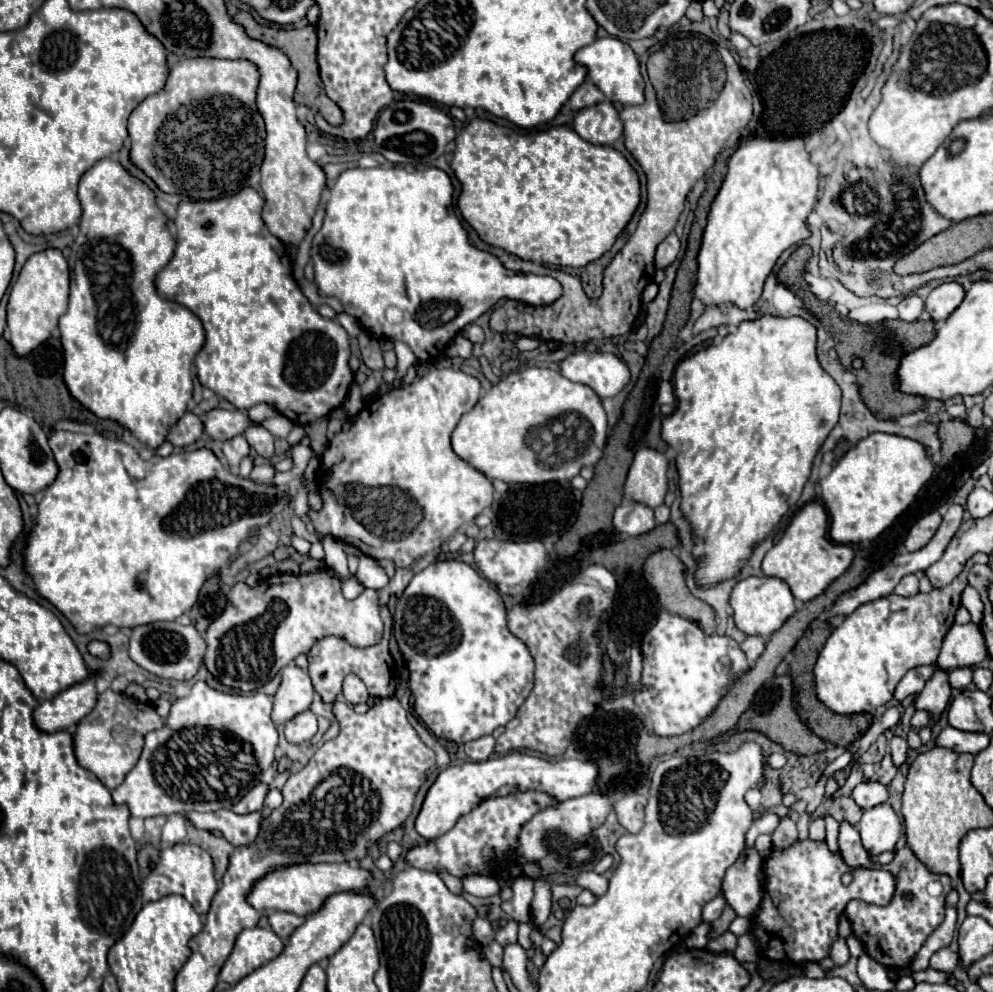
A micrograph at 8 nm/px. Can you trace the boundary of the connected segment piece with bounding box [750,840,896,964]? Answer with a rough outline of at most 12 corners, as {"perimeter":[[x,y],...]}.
{"perimeter":[[826,842],[764,858],[750,932],[776,962],[820,962],[854,898],[884,906],[896,880],[852,870]]}

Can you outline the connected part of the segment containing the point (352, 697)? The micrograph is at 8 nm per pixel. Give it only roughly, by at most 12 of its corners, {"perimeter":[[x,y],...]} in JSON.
{"perimeter":[[354,674],[346,676],[342,694],[346,702],[368,702],[364,682]]}

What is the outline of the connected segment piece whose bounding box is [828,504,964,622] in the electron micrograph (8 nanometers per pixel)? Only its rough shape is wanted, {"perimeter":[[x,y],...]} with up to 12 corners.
{"perimeter":[[950,504],[940,528],[918,552],[894,556],[856,590],[834,602],[828,622],[892,594],[906,574],[942,558],[962,524],[964,508]]}

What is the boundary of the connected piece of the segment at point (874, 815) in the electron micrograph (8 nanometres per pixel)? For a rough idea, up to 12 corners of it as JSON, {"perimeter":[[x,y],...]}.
{"perimeter":[[888,804],[864,810],[858,832],[870,854],[892,852],[902,822]]}

